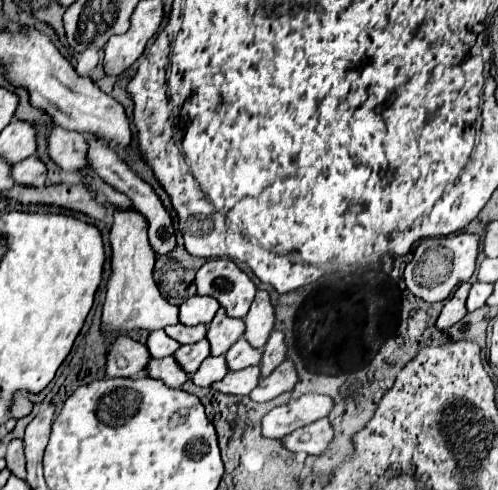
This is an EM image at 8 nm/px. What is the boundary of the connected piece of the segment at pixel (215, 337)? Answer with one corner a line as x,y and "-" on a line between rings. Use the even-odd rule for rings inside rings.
219,310
215,314
215,320
211,320
207,328
207,340
211,344
211,356
221,356
243,336
243,320
229,318
225,310

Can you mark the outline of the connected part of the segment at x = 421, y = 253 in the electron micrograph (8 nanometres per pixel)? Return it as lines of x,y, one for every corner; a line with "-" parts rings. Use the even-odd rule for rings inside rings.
457,234
443,238
425,238
413,252
411,262
405,268
405,284
413,296
433,304
449,298
453,288
467,282
475,270
475,258
479,248
479,236
475,234

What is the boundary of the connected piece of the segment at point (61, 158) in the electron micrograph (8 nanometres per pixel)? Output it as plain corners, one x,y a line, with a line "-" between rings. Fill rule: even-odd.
59,126
51,128
51,134
47,138
47,154
63,172
79,176
81,172
79,168
87,166
85,152
87,152
87,140
83,138
83,134

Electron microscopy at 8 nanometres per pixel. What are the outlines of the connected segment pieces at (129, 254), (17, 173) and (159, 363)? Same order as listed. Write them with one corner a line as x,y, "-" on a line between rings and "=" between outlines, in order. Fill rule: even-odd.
137,210
115,212
109,232
111,242
111,276
107,280
107,296
103,306
103,332
121,334
137,328
149,332
179,324
179,308
171,306
161,294
153,280
155,254
147,240
147,220
=
31,156
31,158
15,164
11,176
13,176
15,184
37,188
37,186
43,186
43,182
47,178
47,170
45,170
45,164
37,156
=
171,356
151,360
151,364
147,364
147,376
163,380
169,388
181,388
183,382
189,378

